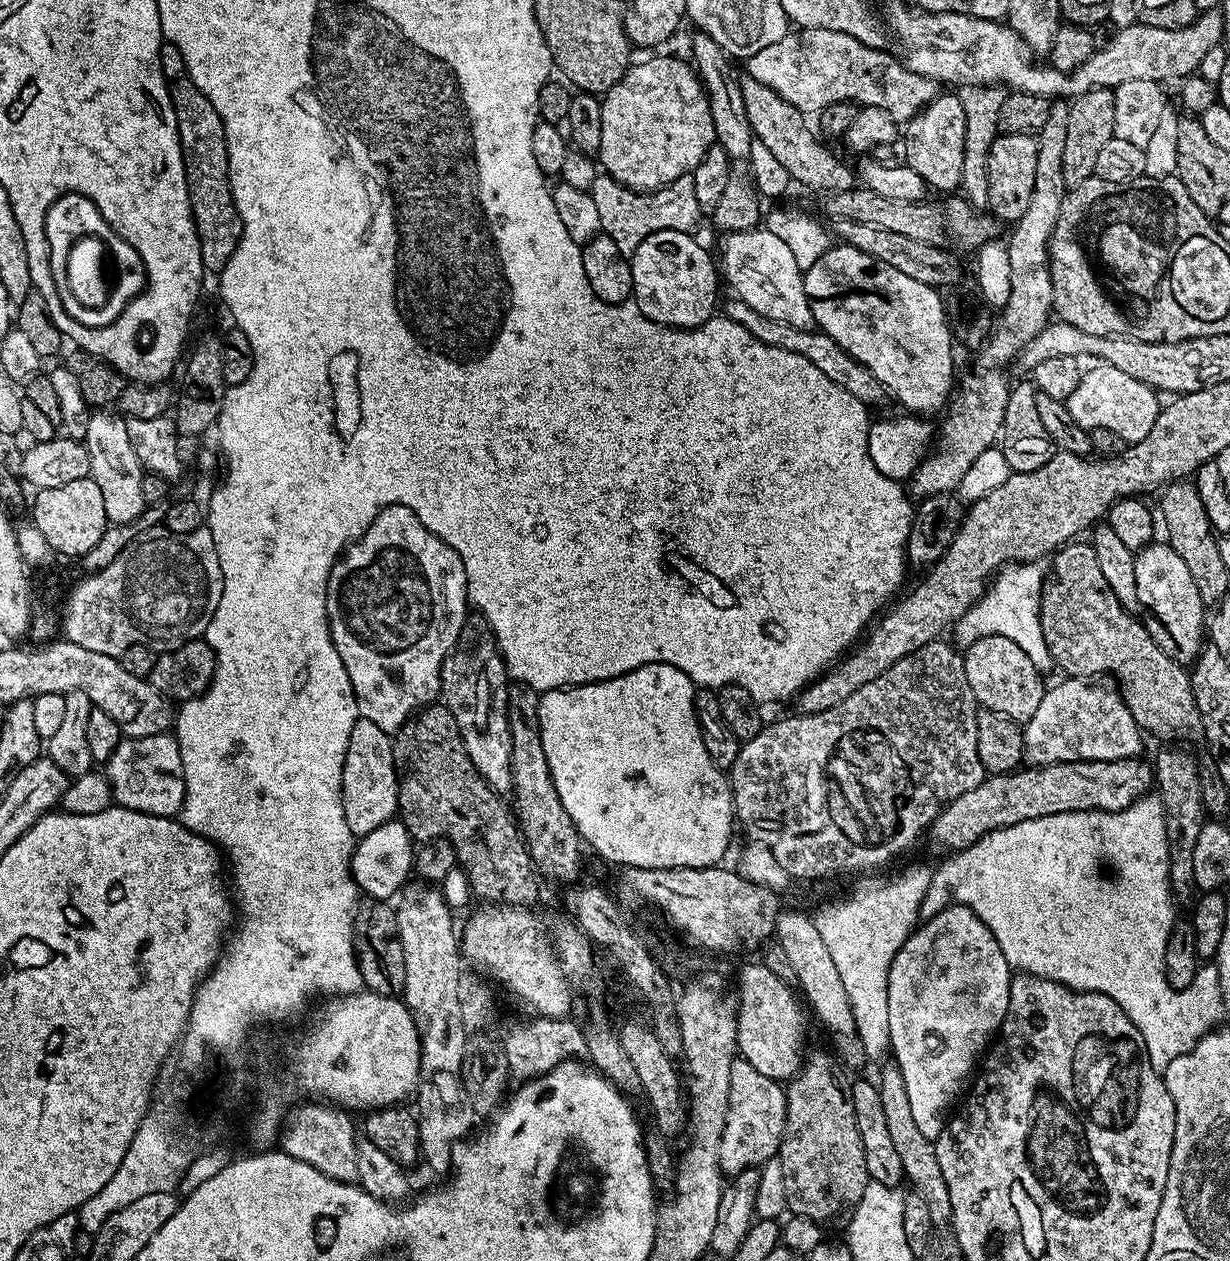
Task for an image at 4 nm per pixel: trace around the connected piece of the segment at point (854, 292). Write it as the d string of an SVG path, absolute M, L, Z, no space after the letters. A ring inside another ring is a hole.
M836 246L831 251L824 252L817 259L814 266L810 266L808 271L804 272L804 289L808 295L810 302L810 310L812 311L812 319L815 327L819 331L824 332L830 338L834 338L834 342L838 342L838 346L842 346L846 350L846 354L850 354L858 362L862 362L862 366L866 366L866 370L870 370L870 374L874 374L874 378L878 378L878 382L882 382L882 386L892 395L896 395L896 400L901 404L902 409L912 414L928 414L926 412L936 412L945 407L950 399L950 393L954 388L954 376L952 380L952 335L953 329L949 328L908 328L908 277L904 277L902 272L894 270L892 272L884 272L886 264L879 261L876 264L844 264L844 246Z

